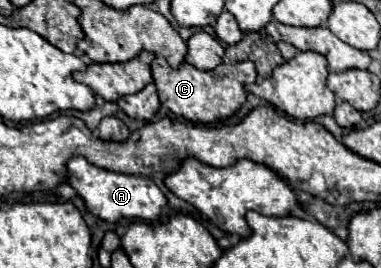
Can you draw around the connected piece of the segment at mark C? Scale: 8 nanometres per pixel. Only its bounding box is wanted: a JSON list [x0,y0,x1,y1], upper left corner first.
[151,57,255,123]

